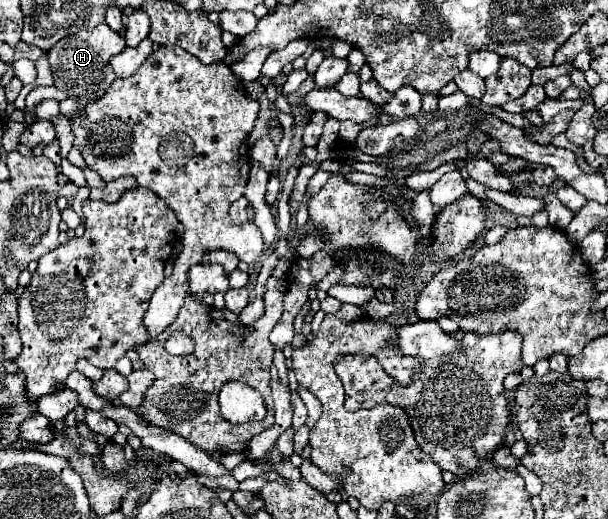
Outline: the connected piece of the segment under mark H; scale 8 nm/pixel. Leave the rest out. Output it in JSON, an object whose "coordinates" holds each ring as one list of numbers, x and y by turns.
{"coordinates":[[104,22,94,28,86,28,86,30,72,34,72,36,62,38,48,52,50,68,52,68,52,76,54,76,54,86,64,90,70,98,78,98,80,108,84,108,90,100,100,98,104,94,104,90,112,84,112,80,116,78,112,68,108,66,108,60,110,60,110,56,122,52,124,46,126,44,124,44,122,34,110,30,110,26,106,26]]}

